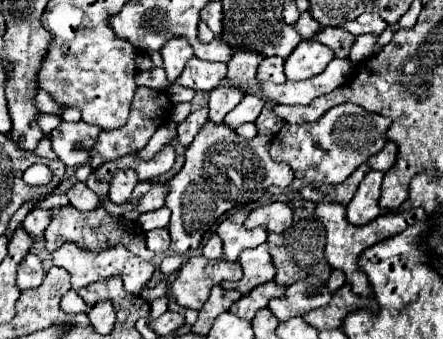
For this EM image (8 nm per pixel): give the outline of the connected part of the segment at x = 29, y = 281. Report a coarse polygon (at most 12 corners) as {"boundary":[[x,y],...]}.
{"boundary":[[36,254],[18,266],[18,288],[36,288],[44,278]]}

